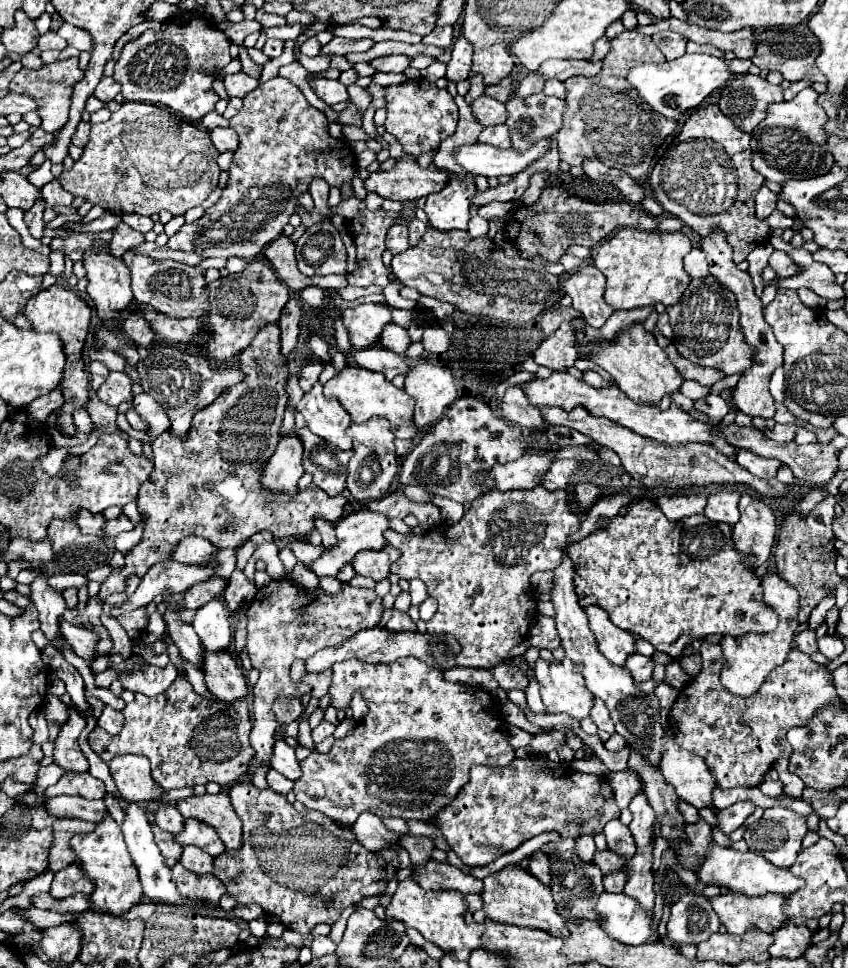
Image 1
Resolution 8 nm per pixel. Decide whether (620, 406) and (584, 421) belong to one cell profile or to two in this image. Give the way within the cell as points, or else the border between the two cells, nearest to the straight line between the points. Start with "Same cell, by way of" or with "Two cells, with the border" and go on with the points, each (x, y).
Two cells, with the border (560, 408), (564, 411), (572, 411), (573, 408), (583, 407), (595, 416), (605, 417), (633, 431)

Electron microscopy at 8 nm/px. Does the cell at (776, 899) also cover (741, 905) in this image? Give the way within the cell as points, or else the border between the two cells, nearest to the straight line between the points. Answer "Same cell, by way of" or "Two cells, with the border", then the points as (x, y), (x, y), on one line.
Same cell, by way of (759, 906)

